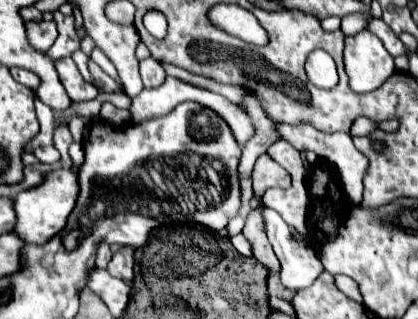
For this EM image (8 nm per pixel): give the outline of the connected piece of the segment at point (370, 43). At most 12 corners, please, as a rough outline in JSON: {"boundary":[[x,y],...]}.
{"boundary":[[365,29],[345,37],[345,71],[355,93],[379,89],[393,57]]}

